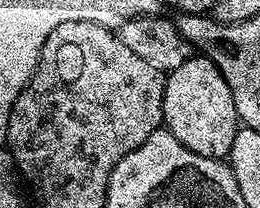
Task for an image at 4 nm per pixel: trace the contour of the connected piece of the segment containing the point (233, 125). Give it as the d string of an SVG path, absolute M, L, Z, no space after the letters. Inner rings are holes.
M193 54L178 70L167 73L164 82L164 123L186 150L202 154L202 158L224 160L234 146L234 134L241 127L240 115L234 106L234 94L226 86L226 78L203 54Z

